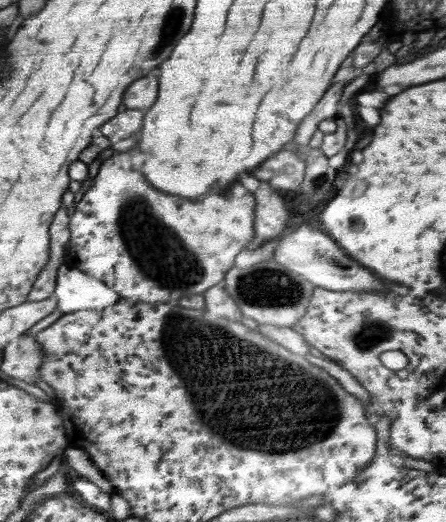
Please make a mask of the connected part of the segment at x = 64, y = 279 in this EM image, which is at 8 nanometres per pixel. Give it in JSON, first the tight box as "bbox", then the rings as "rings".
{"bbox":[53,262,121,314],"rings":[[[68,262],[59,268],[53,296],[62,314],[98,311],[113,306],[121,299],[111,287],[98,279],[86,277],[79,269],[70,267]]]}

